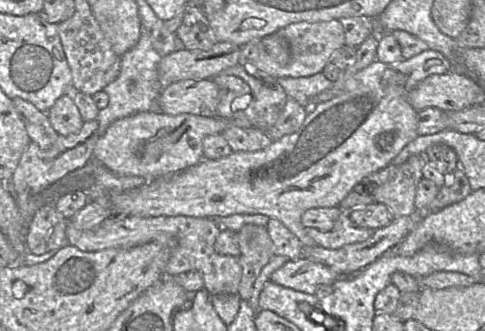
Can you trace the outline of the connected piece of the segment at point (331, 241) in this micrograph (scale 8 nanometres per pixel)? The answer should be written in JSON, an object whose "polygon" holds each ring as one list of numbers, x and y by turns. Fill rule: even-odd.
{"polygon":[[343,212,332,230,322,232,314,228,306,228,306,234,319,246,326,249,340,249,345,245,361,243,374,233,368,228,354,224,348,212]]}

